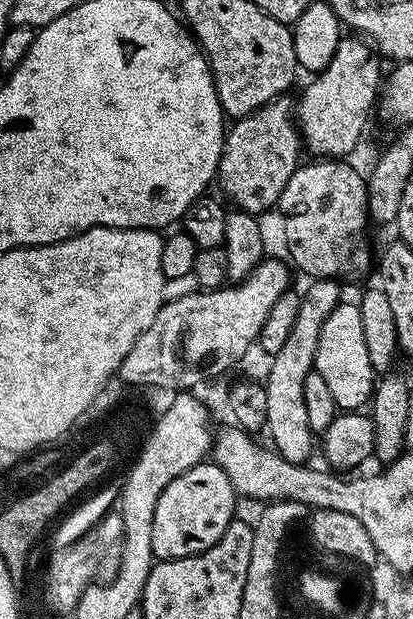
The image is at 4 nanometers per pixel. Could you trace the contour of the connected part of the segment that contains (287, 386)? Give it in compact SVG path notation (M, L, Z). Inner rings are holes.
M313 280L310 286L303 290L299 304L299 317L291 327L291 333L283 348L272 355L269 375L263 378L263 385L267 392L267 420L265 430L269 434L268 441L272 449L282 454L291 464L304 466L310 460L315 450L315 435L307 417L307 403L303 398L303 383L307 376L314 373L315 352L319 348L319 334L323 332L323 322L343 300L341 294L342 283L337 280Z

